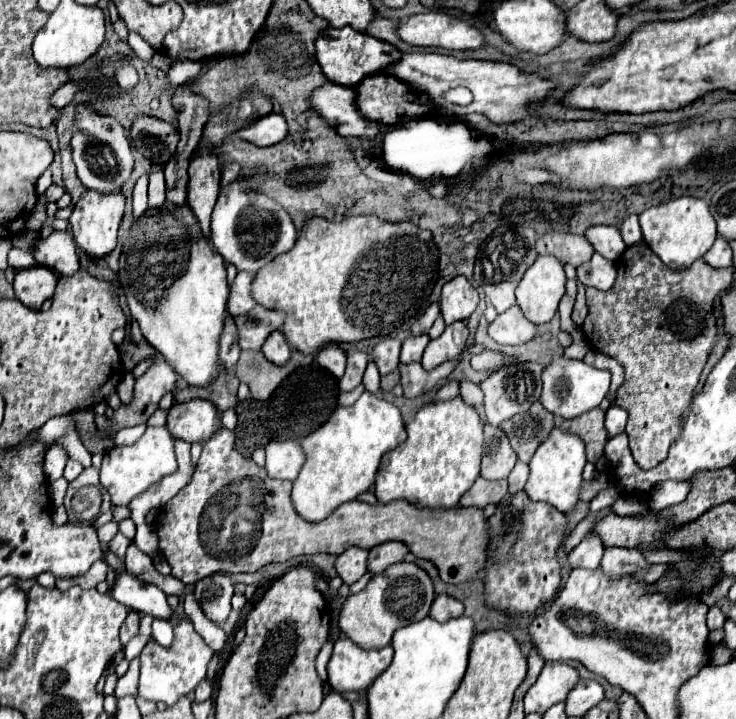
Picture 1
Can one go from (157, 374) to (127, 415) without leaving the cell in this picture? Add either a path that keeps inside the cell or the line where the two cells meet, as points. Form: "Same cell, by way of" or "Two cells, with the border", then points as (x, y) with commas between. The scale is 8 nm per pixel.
Same cell, by way of (144, 395)

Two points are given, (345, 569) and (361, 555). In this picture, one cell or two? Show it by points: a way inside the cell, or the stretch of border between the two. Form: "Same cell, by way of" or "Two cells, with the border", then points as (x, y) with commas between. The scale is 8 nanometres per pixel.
Same cell, by way of (352, 561)

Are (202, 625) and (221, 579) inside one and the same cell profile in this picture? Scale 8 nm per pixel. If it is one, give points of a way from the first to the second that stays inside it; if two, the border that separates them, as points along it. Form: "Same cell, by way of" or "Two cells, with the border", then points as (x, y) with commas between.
Two cells, with the border (194, 593), (194, 597), (196, 598), (196, 601), (199, 603), (201, 610), (204, 612), (204, 615), (209, 620), (211, 620), (211, 622), (220, 625)

